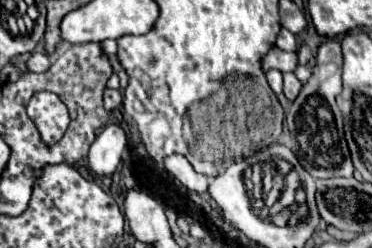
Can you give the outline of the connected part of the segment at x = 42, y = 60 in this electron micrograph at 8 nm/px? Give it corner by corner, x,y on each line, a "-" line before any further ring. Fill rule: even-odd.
32,53
32,57
28,59
28,71
34,71
34,73
44,73
50,69
50,65
52,65
50,57
42,53

